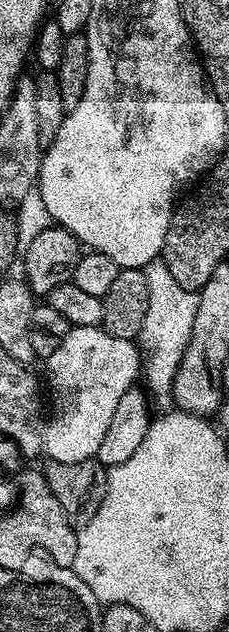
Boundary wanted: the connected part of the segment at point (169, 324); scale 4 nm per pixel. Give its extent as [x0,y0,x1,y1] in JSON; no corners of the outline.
[139,260,198,395]

